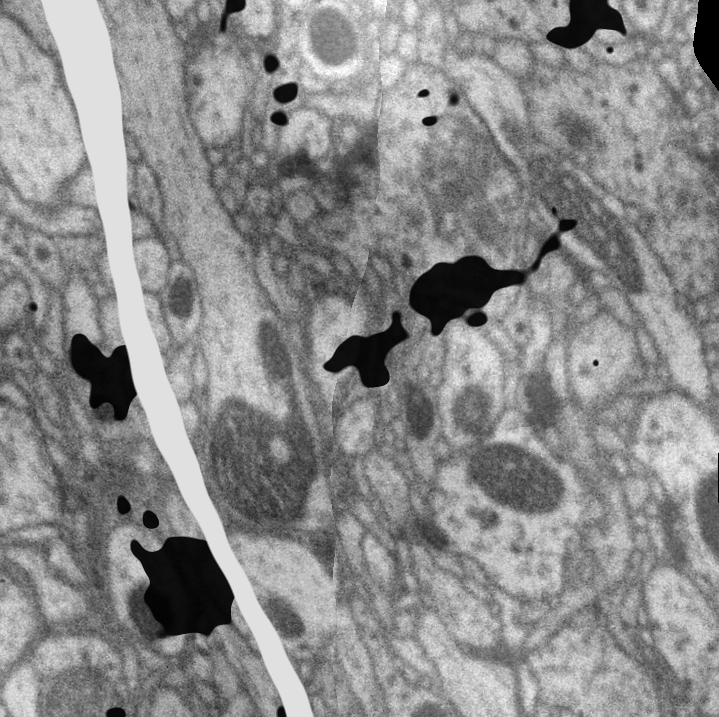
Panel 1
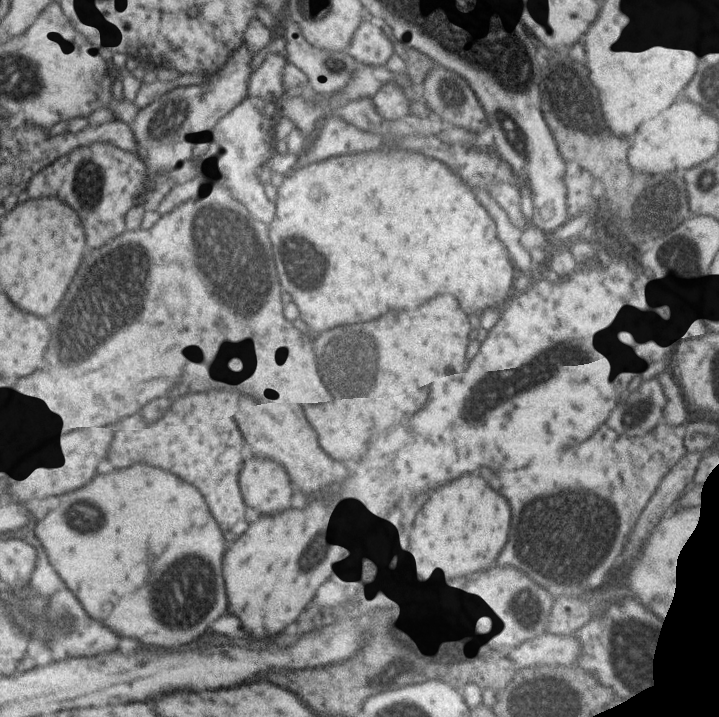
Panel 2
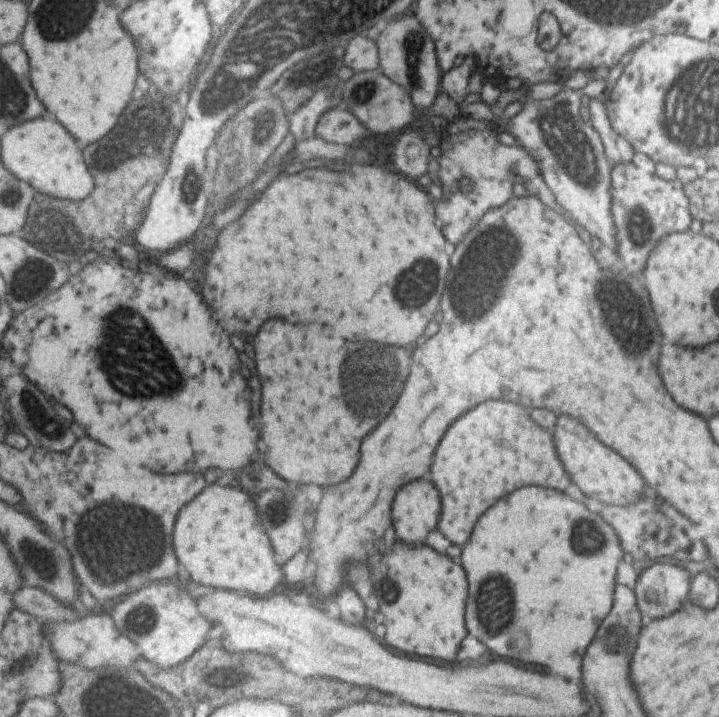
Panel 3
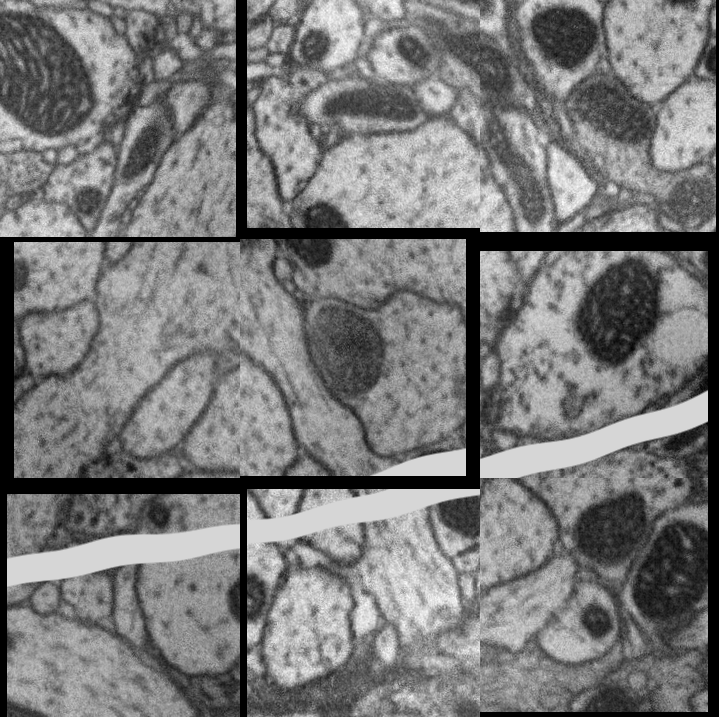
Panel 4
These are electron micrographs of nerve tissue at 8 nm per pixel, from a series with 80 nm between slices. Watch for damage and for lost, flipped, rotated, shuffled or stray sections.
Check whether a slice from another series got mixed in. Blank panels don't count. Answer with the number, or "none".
1

